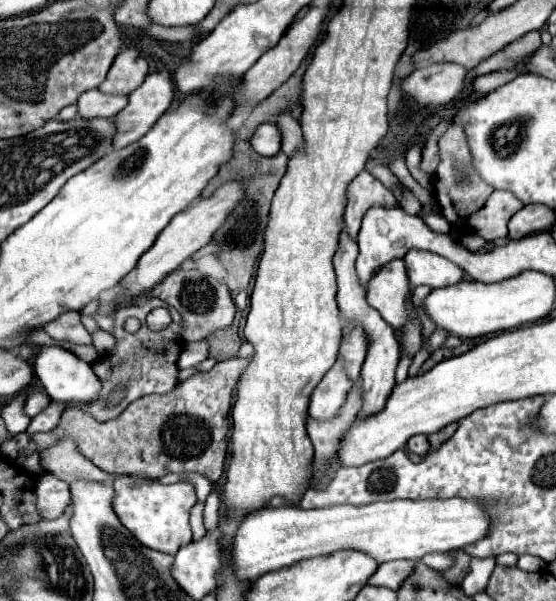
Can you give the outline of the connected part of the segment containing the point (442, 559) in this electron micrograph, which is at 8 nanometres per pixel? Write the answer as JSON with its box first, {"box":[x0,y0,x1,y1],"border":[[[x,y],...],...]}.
{"box":[421,553,453,571],"border":[[[435,553],[435,555],[425,555],[425,559],[421,559],[429,569],[435,571],[445,571],[447,567],[453,565],[453,557],[449,553]]]}

